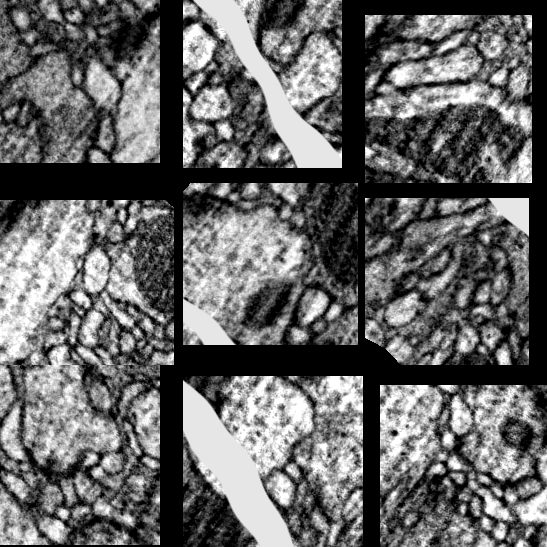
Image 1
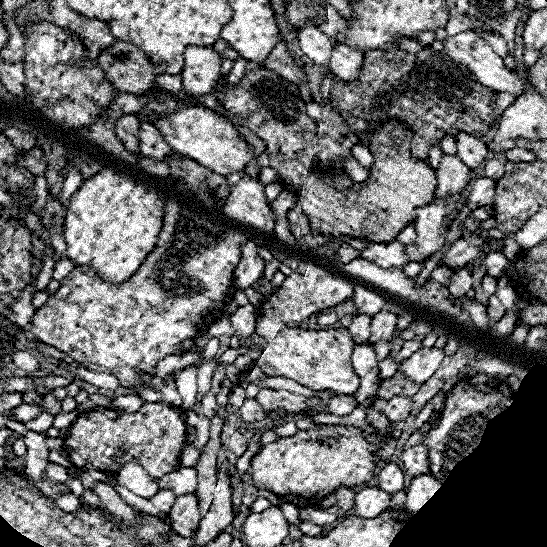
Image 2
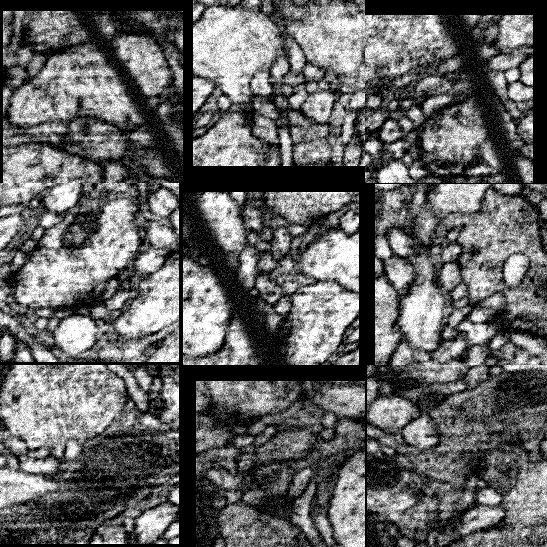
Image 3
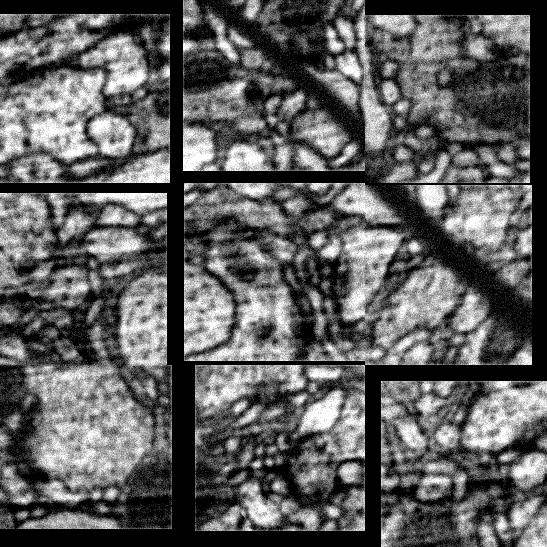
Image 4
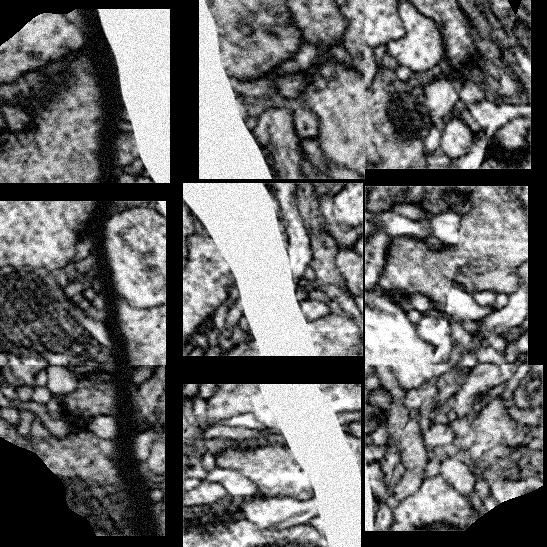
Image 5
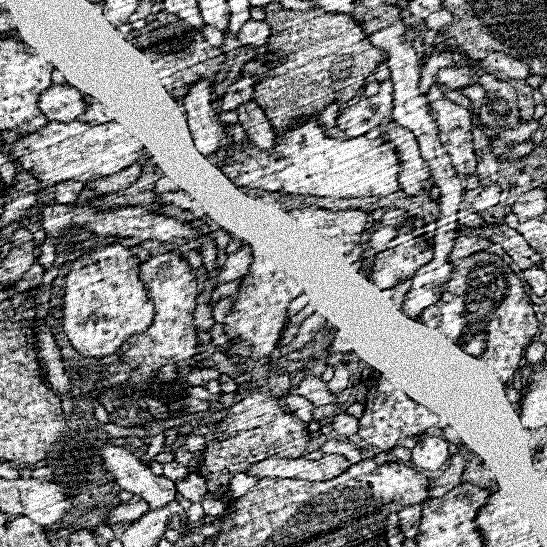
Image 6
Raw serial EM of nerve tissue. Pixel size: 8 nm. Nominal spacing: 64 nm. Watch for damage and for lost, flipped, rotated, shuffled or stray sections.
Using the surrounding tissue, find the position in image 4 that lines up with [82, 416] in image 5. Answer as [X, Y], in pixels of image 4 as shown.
[324, 484]

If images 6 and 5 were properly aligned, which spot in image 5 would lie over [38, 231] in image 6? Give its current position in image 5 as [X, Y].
[251, 119]

